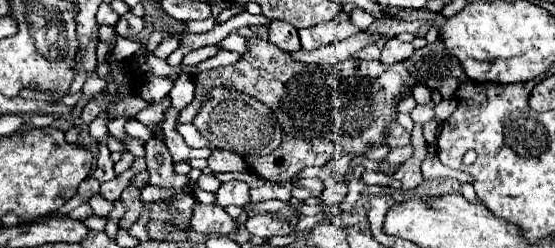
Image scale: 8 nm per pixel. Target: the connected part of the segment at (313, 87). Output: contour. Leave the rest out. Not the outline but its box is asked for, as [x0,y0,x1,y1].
[177,37,473,183]

